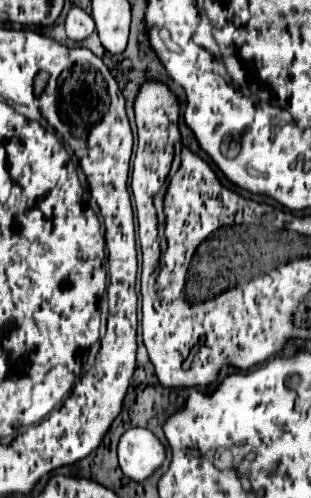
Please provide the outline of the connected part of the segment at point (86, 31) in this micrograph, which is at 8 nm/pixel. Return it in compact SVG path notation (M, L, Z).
M72 8L66 16L66 34L70 40L80 42L94 32L94 20L82 8Z

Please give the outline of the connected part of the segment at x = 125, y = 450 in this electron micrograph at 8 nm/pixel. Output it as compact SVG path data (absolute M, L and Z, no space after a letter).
M130 428L124 432L118 444L118 460L122 472L140 482L148 478L164 462L164 446L146 428Z

